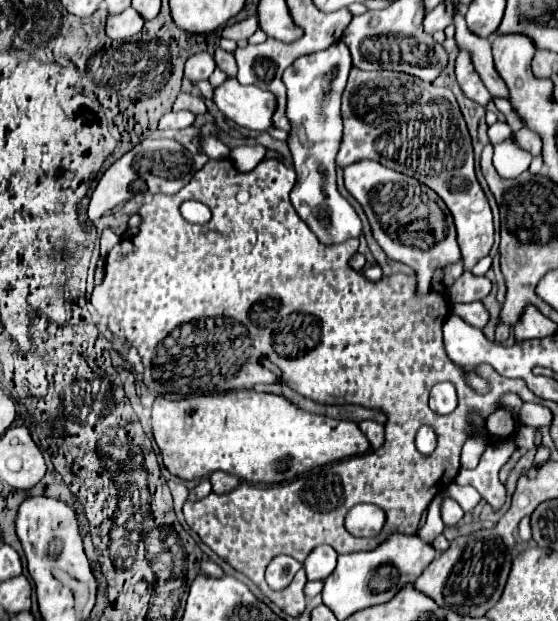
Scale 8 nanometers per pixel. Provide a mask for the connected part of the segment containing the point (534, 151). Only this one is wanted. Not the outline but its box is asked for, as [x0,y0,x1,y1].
[514,128,542,156]

